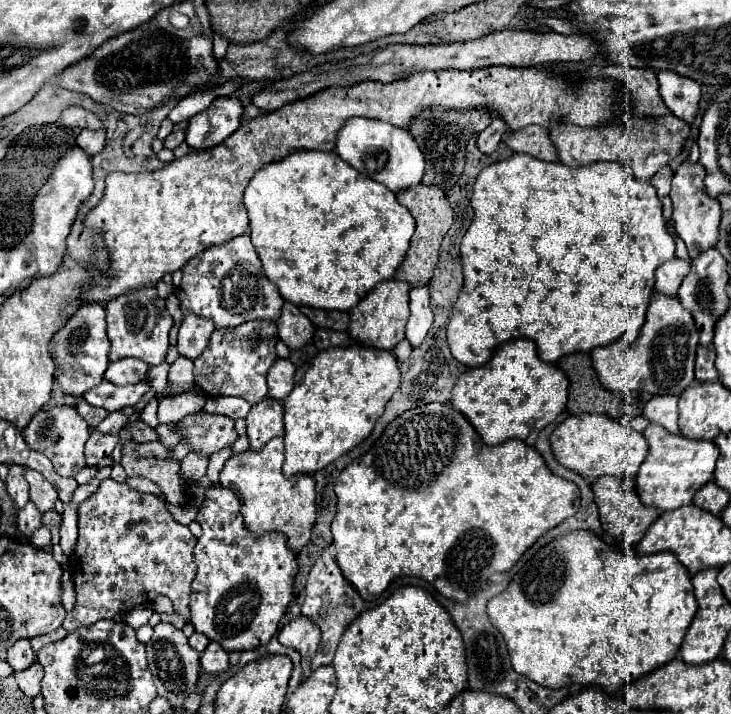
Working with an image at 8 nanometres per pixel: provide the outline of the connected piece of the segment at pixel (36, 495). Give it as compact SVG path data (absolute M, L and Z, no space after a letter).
M32 468L26 470L26 478L28 478L28 484L30 484L30 502L34 502L34 506L40 512L54 510L54 502L58 500L54 486L40 472L36 472Z

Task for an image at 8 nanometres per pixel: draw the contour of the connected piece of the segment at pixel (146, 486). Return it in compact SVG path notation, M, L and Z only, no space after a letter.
M128 476L128 478L126 478L126 482L128 482L128 486L130 486L130 488L134 488L134 490L138 490L138 492L154 494L154 496L158 496L158 498L162 498L162 500L166 502L166 498L164 498L162 490L160 490L152 480L148 480L148 478L134 478L134 476Z

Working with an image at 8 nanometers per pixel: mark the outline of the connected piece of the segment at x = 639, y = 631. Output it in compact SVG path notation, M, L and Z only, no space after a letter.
M572 532L572 534L566 534L564 538L552 540L548 546L540 548L534 554L534 558L520 568L520 572L512 578L508 588L504 592L500 592L498 596L490 598L486 612L488 612L490 622L496 626L496 630L504 636L512 666L518 674L522 674L522 676L530 678L532 682L546 686L546 688L562 688L562 686L581 684L583 686L600 686L606 694L614 694L614 692L622 690L624 686L630 686L632 682L636 682L636 678L650 674L652 670L664 666L666 662L672 662L678 656L680 642L696 614L696 598L692 594L692 580L690 580L688 570L670 552L638 556L635 549L630 547L627 551L616 552L610 546L606 546L596 534Z

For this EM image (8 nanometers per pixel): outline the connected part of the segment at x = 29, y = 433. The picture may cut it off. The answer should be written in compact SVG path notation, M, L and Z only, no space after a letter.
M54 406L52 410L40 410L30 420L30 426L26 426L26 430L24 430L26 444L36 452L46 454L50 458L50 462L54 464L54 470L66 478L74 476L78 470L82 470L86 466L84 444L86 444L88 436L90 436L88 426L84 426L80 414L72 406Z

